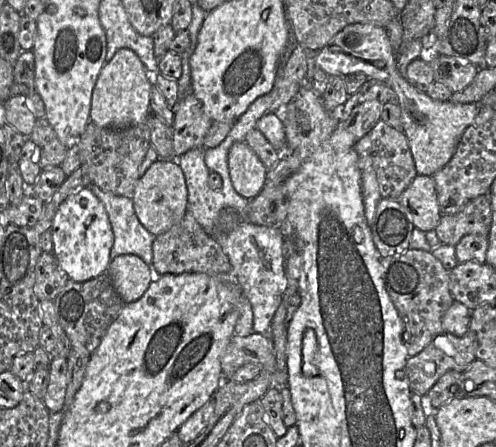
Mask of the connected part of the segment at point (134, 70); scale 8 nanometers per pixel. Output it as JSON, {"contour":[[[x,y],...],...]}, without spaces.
{"contour":[[[129,48],[119,49],[114,57],[104,64],[92,92],[90,121],[99,127],[125,128],[146,121],[151,114],[150,97],[152,83],[143,63]]]}

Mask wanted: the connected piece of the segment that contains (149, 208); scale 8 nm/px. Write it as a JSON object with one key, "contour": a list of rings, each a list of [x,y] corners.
{"contour":[[[159,159],[138,180],[133,204],[135,213],[142,225],[154,236],[165,233],[185,215],[188,204],[188,190],[178,159]]]}

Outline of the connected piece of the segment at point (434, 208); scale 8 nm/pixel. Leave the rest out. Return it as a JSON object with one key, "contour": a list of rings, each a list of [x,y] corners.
{"contour":[[[418,174],[398,200],[416,228],[423,232],[436,228],[442,213],[431,176]]]}

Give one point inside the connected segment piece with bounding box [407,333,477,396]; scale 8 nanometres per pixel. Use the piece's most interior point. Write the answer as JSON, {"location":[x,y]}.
{"location":[446,352]}

